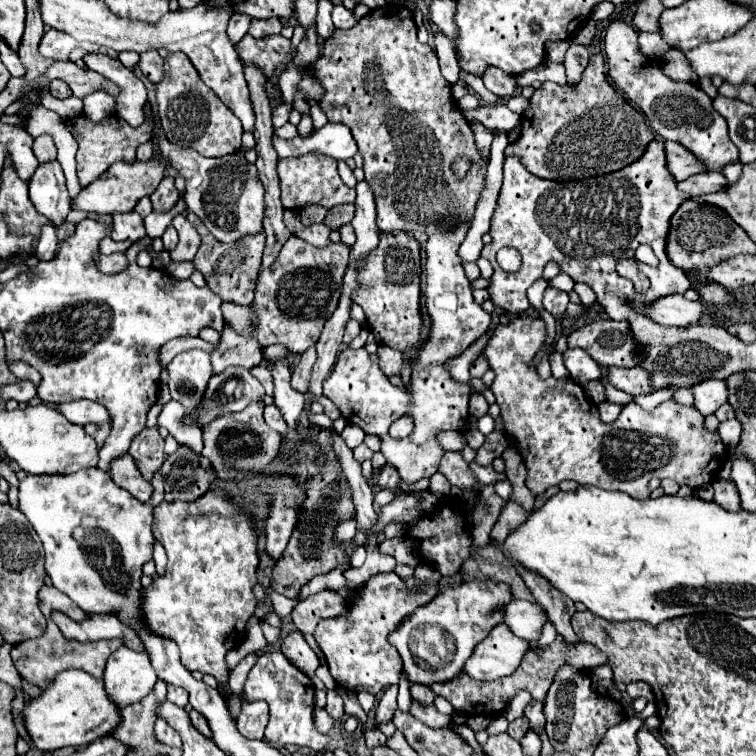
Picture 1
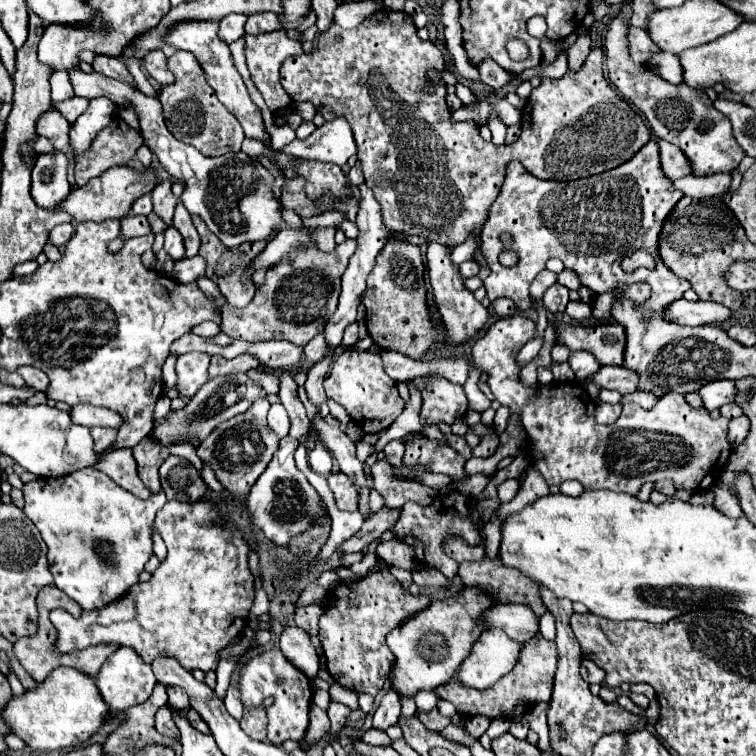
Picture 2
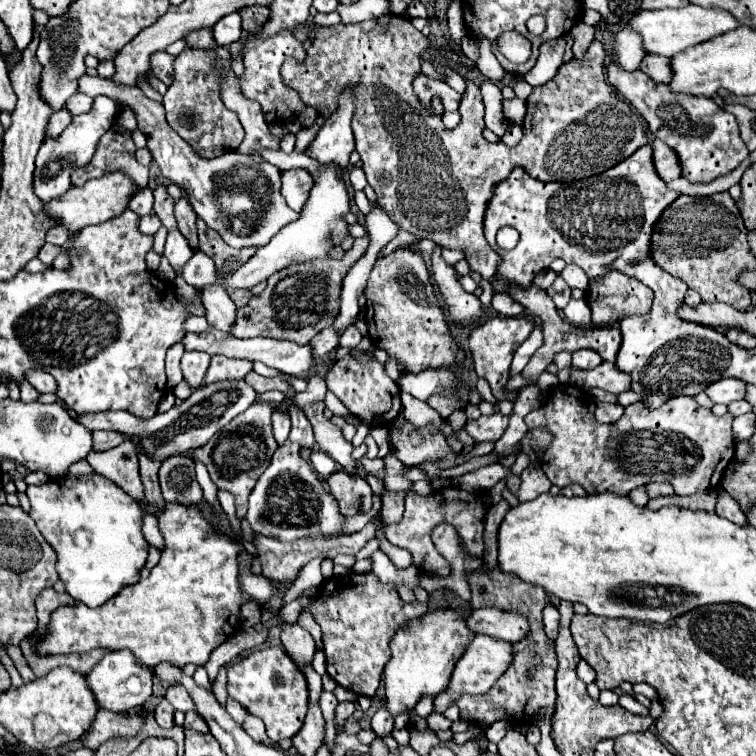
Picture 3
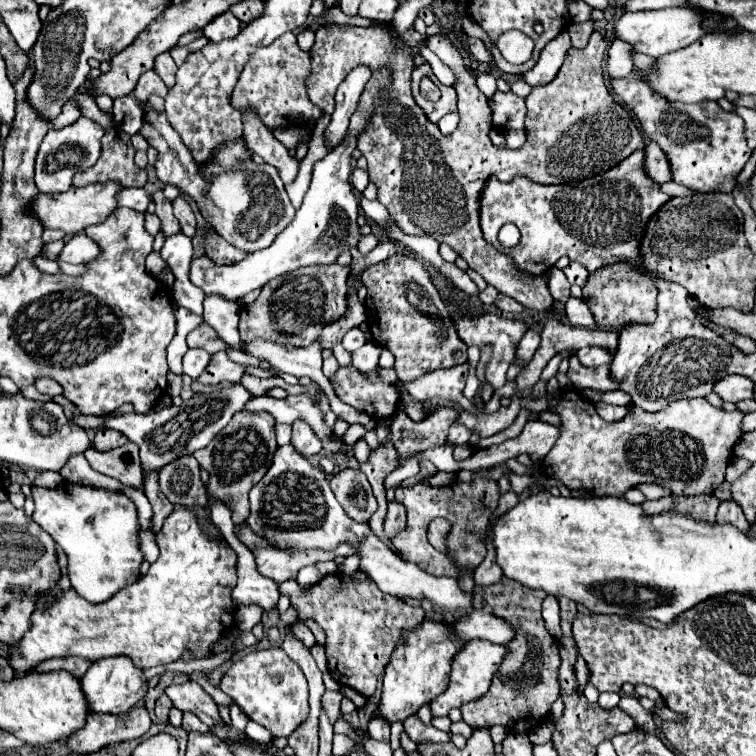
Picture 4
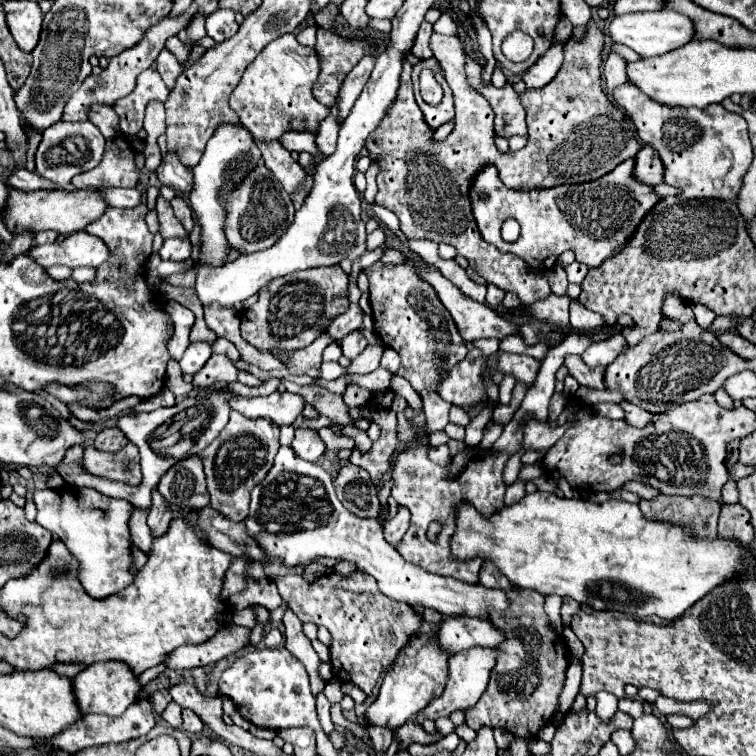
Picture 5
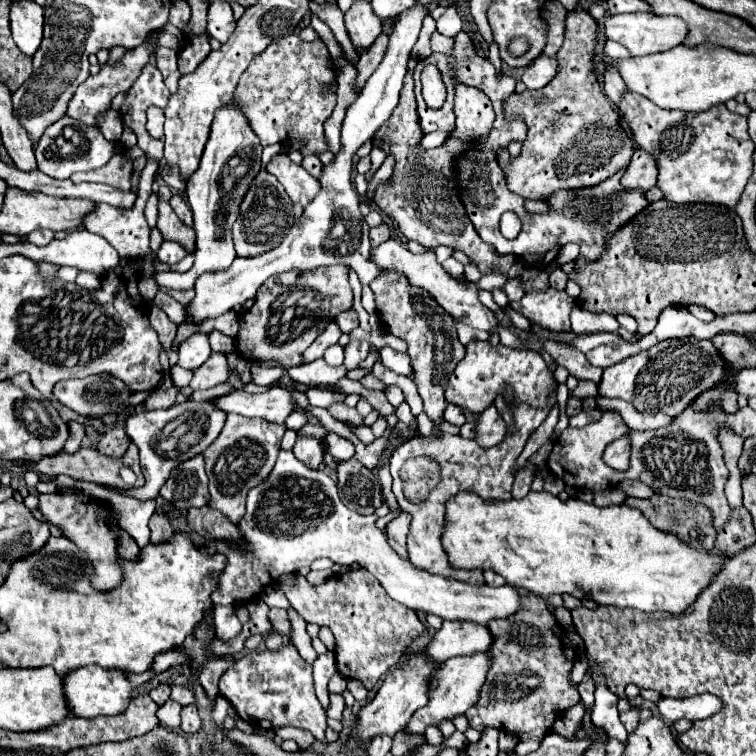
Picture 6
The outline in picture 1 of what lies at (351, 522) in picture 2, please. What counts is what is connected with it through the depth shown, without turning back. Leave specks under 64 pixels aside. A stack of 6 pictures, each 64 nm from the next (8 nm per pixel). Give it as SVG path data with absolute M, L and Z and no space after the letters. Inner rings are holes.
M346 520L346 522L340 522L338 528L336 528L336 538L342 540L342 542L348 542L356 536L356 520Z

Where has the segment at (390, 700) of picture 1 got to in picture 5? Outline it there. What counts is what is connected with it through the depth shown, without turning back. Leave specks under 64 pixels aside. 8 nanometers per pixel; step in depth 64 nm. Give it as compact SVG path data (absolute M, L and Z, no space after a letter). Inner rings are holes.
M368 726L368 734L374 742L374 750L386 750L392 742L392 732L388 732L388 728L376 728L376 726Z

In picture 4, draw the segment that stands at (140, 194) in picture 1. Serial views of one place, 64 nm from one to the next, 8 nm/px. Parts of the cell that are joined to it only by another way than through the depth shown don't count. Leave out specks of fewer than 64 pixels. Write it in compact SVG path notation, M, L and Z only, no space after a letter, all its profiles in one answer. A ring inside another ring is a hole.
M118 182L88 184L84 188L70 186L70 190L62 192L62 194L50 194L50 196L48 194L38 194L32 208L34 208L36 216L42 220L44 228L60 228L68 236L74 236L74 234L80 234L86 226L104 222L118 208L116 196L122 192L122 188L124 186L118 184Z

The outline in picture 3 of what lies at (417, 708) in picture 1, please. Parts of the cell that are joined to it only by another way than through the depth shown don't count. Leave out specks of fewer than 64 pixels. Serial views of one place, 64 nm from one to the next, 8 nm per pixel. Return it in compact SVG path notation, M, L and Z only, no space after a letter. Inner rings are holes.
M432 712L432 714L426 718L426 724L428 724L428 728L450 728L450 726L452 726L452 722L450 722L446 716L438 714L438 712Z

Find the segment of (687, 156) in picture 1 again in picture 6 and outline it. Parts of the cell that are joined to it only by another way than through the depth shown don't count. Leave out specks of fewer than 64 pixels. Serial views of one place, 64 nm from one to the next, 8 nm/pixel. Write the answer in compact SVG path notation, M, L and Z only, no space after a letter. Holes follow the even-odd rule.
M636 148L634 158L622 178L622 186L624 188L642 188L642 190L650 190L652 186L656 186L654 156L648 156L648 152L640 152L640 148Z

